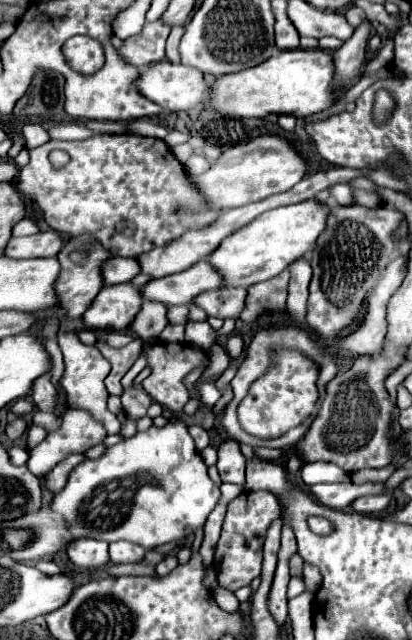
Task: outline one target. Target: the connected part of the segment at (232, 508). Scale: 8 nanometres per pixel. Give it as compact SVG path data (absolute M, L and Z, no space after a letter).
M243 491L239 497L235 497L229 507L223 521L221 537L215 547L215 571L219 585L237 591L239 587L249 585L253 579L261 574L263 562L263 541L267 535L269 525L281 517L281 507L277 497L271 493L261 491Z

